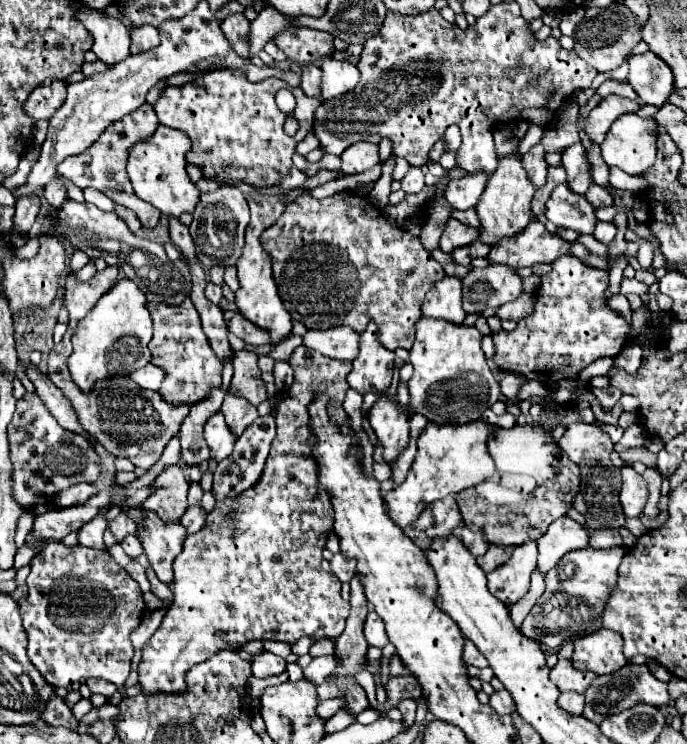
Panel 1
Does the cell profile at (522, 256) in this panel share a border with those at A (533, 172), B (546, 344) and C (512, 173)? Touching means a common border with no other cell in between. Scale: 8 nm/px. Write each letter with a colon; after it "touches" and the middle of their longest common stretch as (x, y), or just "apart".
A: apart
B: touches (559, 257)
C: touches (518, 233)

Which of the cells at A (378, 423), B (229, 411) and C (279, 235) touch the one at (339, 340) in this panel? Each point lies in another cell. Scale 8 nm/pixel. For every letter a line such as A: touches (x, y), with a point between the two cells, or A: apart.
A: apart
B: apart
C: touches (336, 326)

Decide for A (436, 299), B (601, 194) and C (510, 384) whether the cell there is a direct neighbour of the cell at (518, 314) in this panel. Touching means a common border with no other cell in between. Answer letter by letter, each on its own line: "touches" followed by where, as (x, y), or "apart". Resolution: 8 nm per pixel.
A: apart
B: apart
C: apart

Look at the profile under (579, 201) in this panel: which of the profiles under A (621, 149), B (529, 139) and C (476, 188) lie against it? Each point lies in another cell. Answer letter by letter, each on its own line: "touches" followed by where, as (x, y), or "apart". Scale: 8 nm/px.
A: apart
B: apart
C: apart

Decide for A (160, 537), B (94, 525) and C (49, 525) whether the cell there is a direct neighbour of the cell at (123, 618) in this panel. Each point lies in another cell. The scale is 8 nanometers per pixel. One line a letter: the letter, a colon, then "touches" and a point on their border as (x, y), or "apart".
A: apart
B: touches (90, 547)
C: touches (44, 541)

